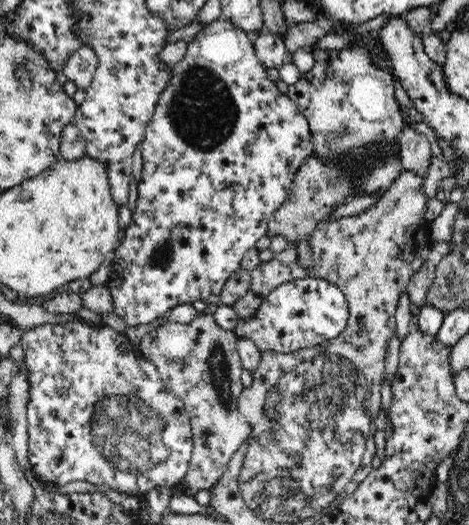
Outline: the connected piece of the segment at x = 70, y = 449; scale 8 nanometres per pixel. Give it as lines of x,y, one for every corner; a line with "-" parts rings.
68,321
64,324
45,324
37,328
26,330
21,339
25,350
24,369
29,383
29,402
27,403
27,443
28,460
34,477
41,483
53,483
55,486
65,486
69,483
85,481
95,486
104,485
109,490
133,497
145,497
156,488
169,488
171,495
183,494
185,477
189,473
189,464
193,451
193,434
191,420
187,414
185,403
179,397
171,395
162,383
157,369
151,362
143,358
138,345
131,343
125,333
117,332
113,328
101,325
85,324
82,321

